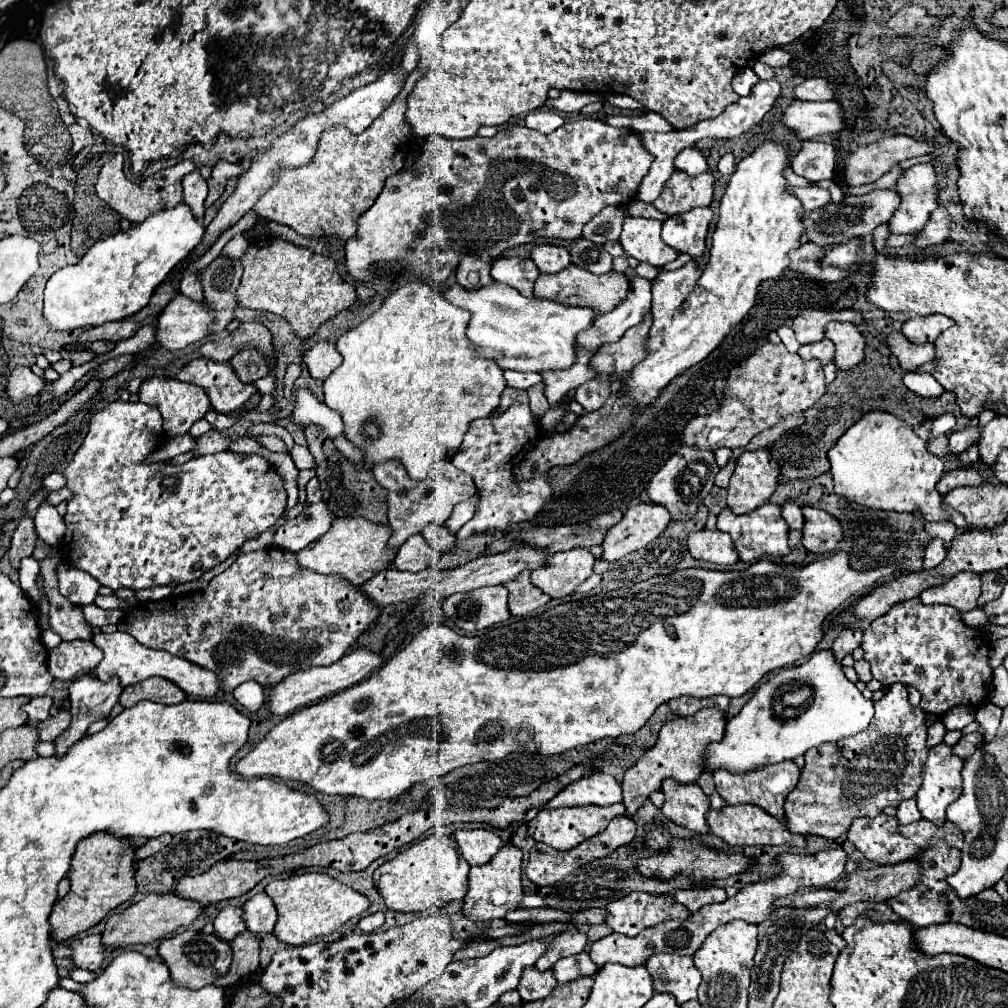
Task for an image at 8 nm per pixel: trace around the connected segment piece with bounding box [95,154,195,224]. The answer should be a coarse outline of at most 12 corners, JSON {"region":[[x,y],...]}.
{"region":[[115,154],[95,182],[97,196],[137,224],[183,200],[191,160],[141,184],[123,174]]}

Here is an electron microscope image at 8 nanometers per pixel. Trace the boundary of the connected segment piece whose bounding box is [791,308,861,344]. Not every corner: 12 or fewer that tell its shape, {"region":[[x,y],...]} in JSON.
{"region":[[809,308],[793,318],[799,344],[823,338],[833,322],[861,322],[855,310],[825,312]]}

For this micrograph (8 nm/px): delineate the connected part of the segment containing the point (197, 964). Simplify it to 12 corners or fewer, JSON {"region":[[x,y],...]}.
{"region":[[205,932],[161,940],[177,986],[203,988],[231,966],[229,942]]}

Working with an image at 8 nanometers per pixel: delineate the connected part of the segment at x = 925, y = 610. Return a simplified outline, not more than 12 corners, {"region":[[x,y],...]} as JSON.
{"region":[[897,602],[863,634],[883,686],[979,708],[989,646],[957,608]]}

